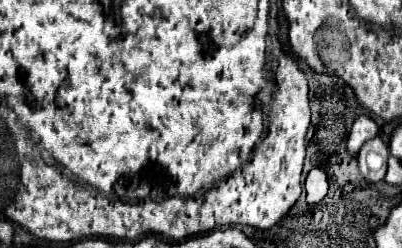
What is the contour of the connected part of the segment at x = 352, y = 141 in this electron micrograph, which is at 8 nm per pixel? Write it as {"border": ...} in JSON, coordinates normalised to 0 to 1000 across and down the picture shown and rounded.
{"border":[[[888,468],[878,508],[873,508],[873,532],[863,548],[863,613],[873,629],[888,629],[893,597],[913,565],[933,556],[938,540],[943,540],[943,508],[938,508],[938,492],[928,476],[918,476],[918,468]]]}

